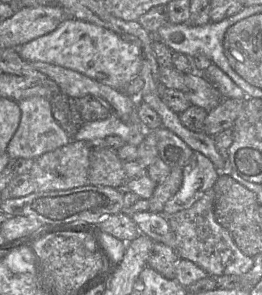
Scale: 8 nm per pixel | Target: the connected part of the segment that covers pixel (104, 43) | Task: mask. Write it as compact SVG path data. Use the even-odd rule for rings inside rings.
M67 17L54 31L17 49L27 62L45 62L77 71L117 91L125 88L141 70L140 46L128 38L93 23Z

